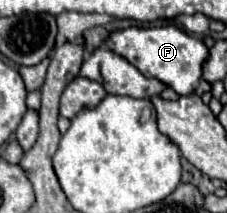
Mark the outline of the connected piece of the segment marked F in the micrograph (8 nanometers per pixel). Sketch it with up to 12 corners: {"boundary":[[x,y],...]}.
{"boundary":[[174,24],[126,28],[108,48],[178,96],[192,94],[210,58]]}

